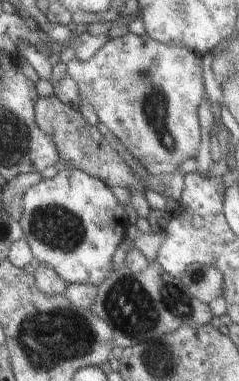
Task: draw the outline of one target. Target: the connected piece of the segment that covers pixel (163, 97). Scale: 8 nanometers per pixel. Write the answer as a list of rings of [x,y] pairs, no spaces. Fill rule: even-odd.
[[[137,27],[129,33],[125,33],[123,36],[115,36],[115,38],[109,39],[103,47],[99,48],[95,55],[88,61],[78,60],[76,57],[71,57],[67,62],[67,77],[71,77],[77,87],[79,88],[79,99],[81,102],[89,101],[93,105],[93,109],[97,114],[98,121],[103,123],[123,145],[131,152],[135,158],[139,160],[141,165],[154,176],[159,176],[163,173],[173,173],[175,169],[179,167],[181,162],[185,159],[195,158],[199,151],[199,145],[201,143],[201,125],[199,123],[199,117],[197,115],[201,102],[205,96],[205,85],[203,84],[203,67],[201,63],[200,55],[187,50],[186,48],[180,48],[179,46],[170,46],[148,38]]]

